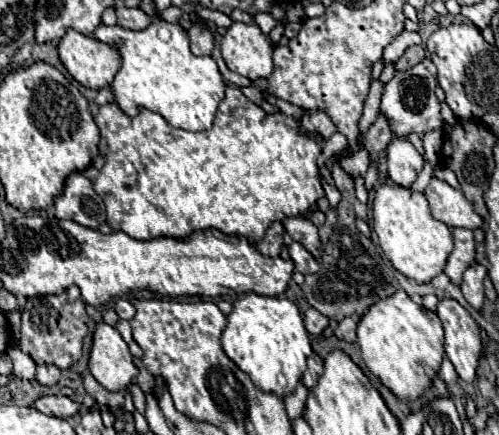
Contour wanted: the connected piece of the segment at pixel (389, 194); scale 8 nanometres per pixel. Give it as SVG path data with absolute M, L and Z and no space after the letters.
M384 183L376 191L372 211L372 227L378 235L378 243L394 269L398 269L408 279L414 279L416 283L430 283L432 277L444 271L446 259L454 249L452 231L448 225L432 217L430 205L422 193L414 193L412 189L400 185Z

